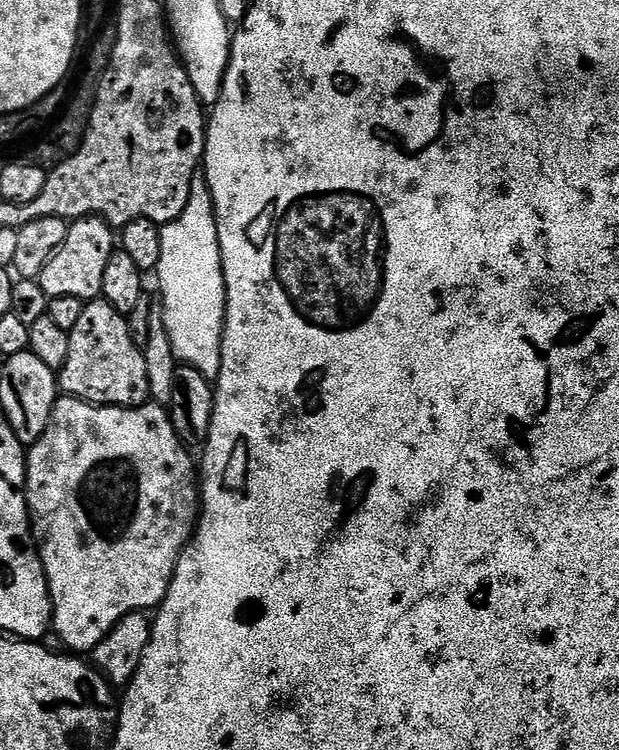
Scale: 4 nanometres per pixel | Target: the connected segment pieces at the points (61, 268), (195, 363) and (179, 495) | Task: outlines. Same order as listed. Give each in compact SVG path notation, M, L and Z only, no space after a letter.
M83 216L81 220L73 220L68 225L66 242L46 262L42 274L38 277L44 293L58 298L78 298L91 302L100 296L102 278L106 275L106 262L110 262L110 254L114 250L114 228L100 216Z
M203 179L193 180L186 210L182 210L177 220L161 227L160 237L162 258L154 276L160 279L164 329L170 338L170 346L181 365L198 370L208 380L215 381L222 366L224 315L228 299L212 191Z
M61 395L57 399L42 438L38 438L38 442L27 449L24 497L28 503L30 536L48 579L48 589L52 599L52 628L54 635L64 643L65 649L76 654L91 653L92 649L98 646L98 642L102 642L102 638L110 634L113 626L122 618L126 618L126 614L155 610L166 598L180 555L184 553L184 547L192 539L202 511L198 468L197 465L196 468L192 465L192 456L188 452L191 451L180 441L180 435L174 430L169 409L155 402L142 404L138 408L110 408L88 404L85 400L77 400L74 396Z

